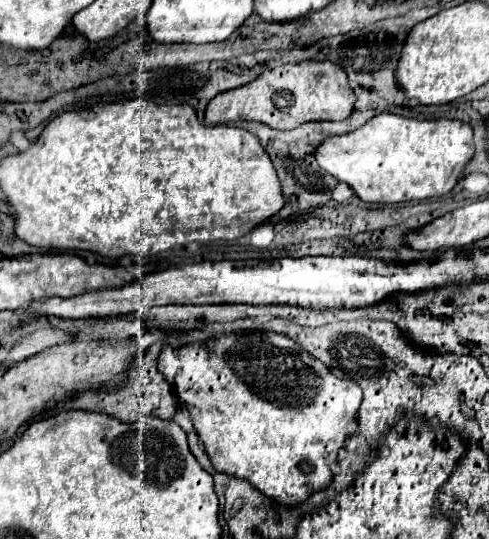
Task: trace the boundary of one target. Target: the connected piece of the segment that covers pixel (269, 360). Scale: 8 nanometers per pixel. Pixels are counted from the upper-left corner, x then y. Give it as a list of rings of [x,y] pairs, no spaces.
[[[249,332],[249,334],[241,334],[241,338],[237,334],[225,334],[219,340],[209,342],[209,344],[189,344],[189,346],[181,346],[181,348],[175,348],[175,350],[165,348],[159,354],[159,368],[165,374],[165,380],[169,380],[169,384],[175,388],[179,402],[191,412],[193,426],[195,426],[199,438],[203,440],[205,452],[211,458],[217,472],[247,480],[261,494],[277,500],[279,504],[287,506],[287,508],[299,506],[305,500],[309,500],[311,494],[329,488],[329,484],[333,482],[333,476],[335,476],[331,472],[331,464],[337,462],[339,450],[345,448],[345,440],[349,438],[349,424],[357,422],[357,412],[359,412],[359,406],[361,406],[361,400],[363,400],[363,392],[361,392],[359,384],[355,384],[353,380],[337,378],[321,360],[313,358],[297,342],[293,342],[291,338],[287,338],[283,334],[275,334],[275,332]]]

